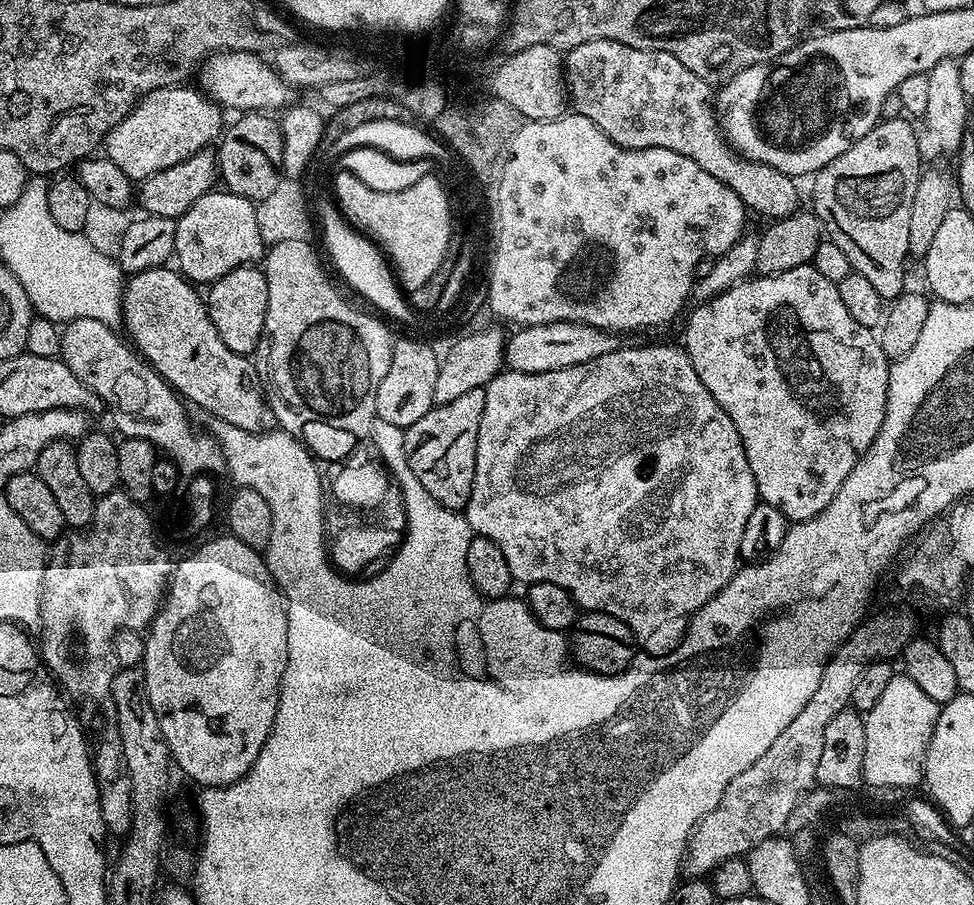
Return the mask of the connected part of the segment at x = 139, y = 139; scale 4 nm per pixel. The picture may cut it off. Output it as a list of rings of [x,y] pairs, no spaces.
[[[188,87],[163,88],[141,96],[132,112],[108,131],[103,155],[134,182],[150,178],[158,170],[178,166],[178,162],[205,151],[208,143],[221,135],[225,113],[203,91]]]

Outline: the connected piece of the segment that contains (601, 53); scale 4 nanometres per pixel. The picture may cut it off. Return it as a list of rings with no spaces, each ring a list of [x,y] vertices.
[[[599,40],[598,42],[582,42],[582,46],[571,48],[563,57],[563,66],[564,79],[567,81],[567,99],[570,101],[575,115],[590,118],[590,122],[594,122],[594,126],[598,126],[598,130],[602,130],[602,134],[606,134],[606,138],[610,138],[619,148],[674,150],[678,154],[690,158],[690,162],[698,162],[698,166],[702,166],[702,170],[706,170],[706,174],[718,178],[718,182],[722,182],[722,186],[730,186],[730,190],[734,190],[734,194],[738,194],[738,198],[744,203],[745,209],[749,213],[757,212],[760,216],[769,216],[767,219],[772,222],[781,220],[783,216],[794,215],[801,207],[800,192],[796,189],[797,181],[793,177],[774,170],[772,166],[759,164],[753,160],[745,160],[739,152],[730,147],[728,141],[724,139],[721,125],[718,123],[717,113],[714,111],[714,92],[708,89],[710,87],[709,81],[704,80],[701,76],[696,76],[694,70],[686,70],[686,66],[682,66],[682,62],[678,62],[678,58],[674,58],[674,54],[666,54],[658,50],[638,50],[634,46],[622,46],[622,42]]]

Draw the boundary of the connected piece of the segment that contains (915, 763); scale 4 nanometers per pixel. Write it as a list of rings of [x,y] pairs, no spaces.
[[[892,675],[874,710],[864,716],[866,750],[862,758],[863,780],[873,780],[875,784],[910,784],[915,789],[924,779],[924,755],[939,713],[940,705],[914,683],[914,678]]]

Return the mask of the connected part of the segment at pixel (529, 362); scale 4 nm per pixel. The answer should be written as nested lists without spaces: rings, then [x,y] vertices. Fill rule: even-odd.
[[[550,322],[549,324],[530,324],[520,326],[507,339],[504,346],[504,363],[511,371],[522,374],[546,374],[550,370],[566,370],[566,366],[582,366],[582,362],[594,362],[594,358],[602,358],[602,354],[610,354],[621,347],[619,335],[604,332],[601,328],[575,324],[574,322]]]

